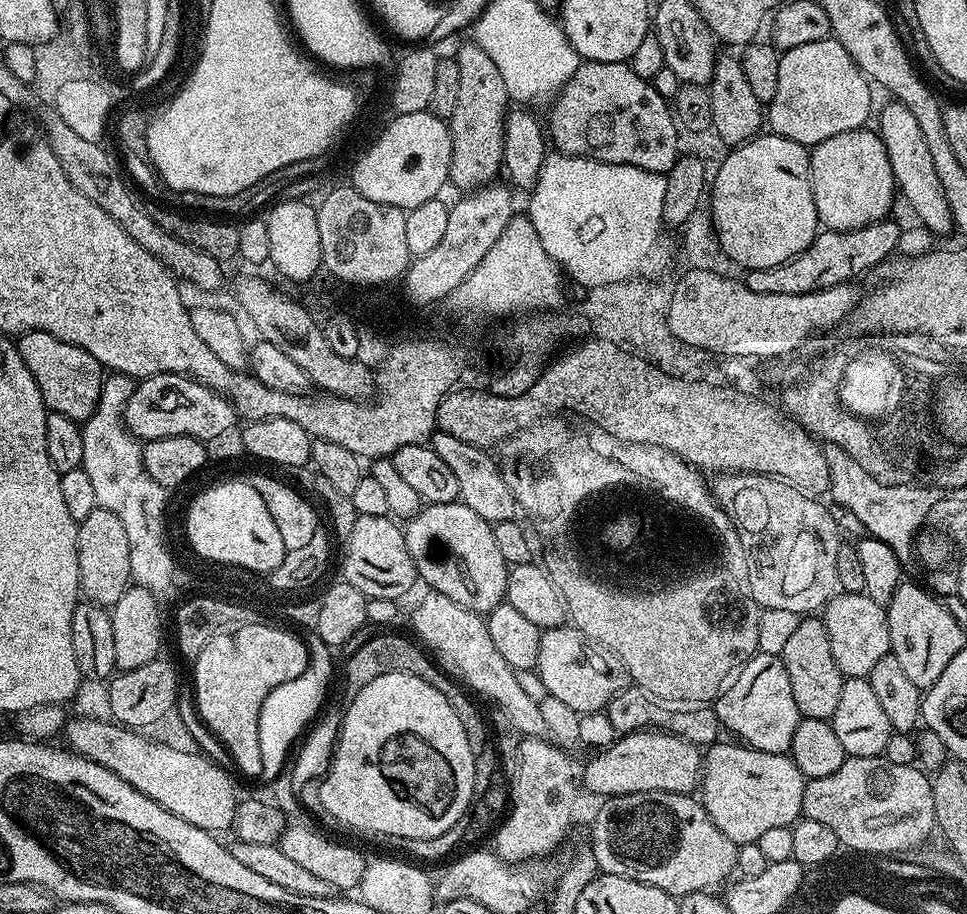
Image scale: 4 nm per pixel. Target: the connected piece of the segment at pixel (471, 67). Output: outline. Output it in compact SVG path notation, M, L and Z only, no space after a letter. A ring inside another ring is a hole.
M468 42L454 52L458 62L458 106L446 123L450 130L451 187L460 190L480 190L491 185L496 175L501 175L504 162L504 117L509 111L510 93L498 74L498 66L475 42Z

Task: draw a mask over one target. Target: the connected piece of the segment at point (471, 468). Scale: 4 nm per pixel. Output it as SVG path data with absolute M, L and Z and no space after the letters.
M439 430L432 433L430 446L434 454L438 454L438 458L442 458L442 462L446 462L446 466L450 466L455 475L460 491L459 503L470 506L470 510L474 510L478 518L493 526L517 519L514 495L511 494L510 487L506 486L503 474L488 450L470 442L462 442L462 438L453 438L450 434Z

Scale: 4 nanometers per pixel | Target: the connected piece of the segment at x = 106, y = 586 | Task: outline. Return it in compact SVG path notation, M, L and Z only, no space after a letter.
M96 507L93 512L86 514L84 520L78 524L78 574L80 575L81 593L91 603L101 606L111 606L122 598L122 594L130 586L132 571L130 570L130 542L126 542L126 529L122 527L122 521L116 515L110 514L110 510Z

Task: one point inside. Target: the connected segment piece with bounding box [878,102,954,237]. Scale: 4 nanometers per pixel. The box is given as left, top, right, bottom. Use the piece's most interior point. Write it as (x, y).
(912, 169)

